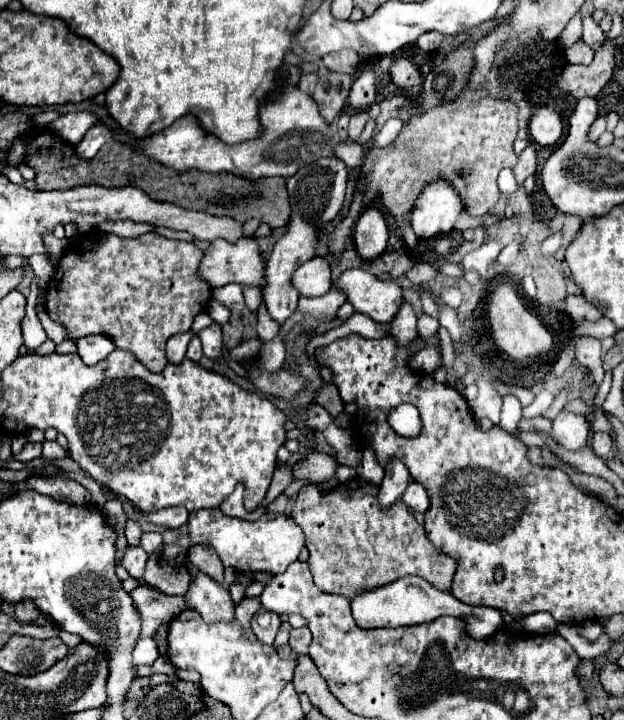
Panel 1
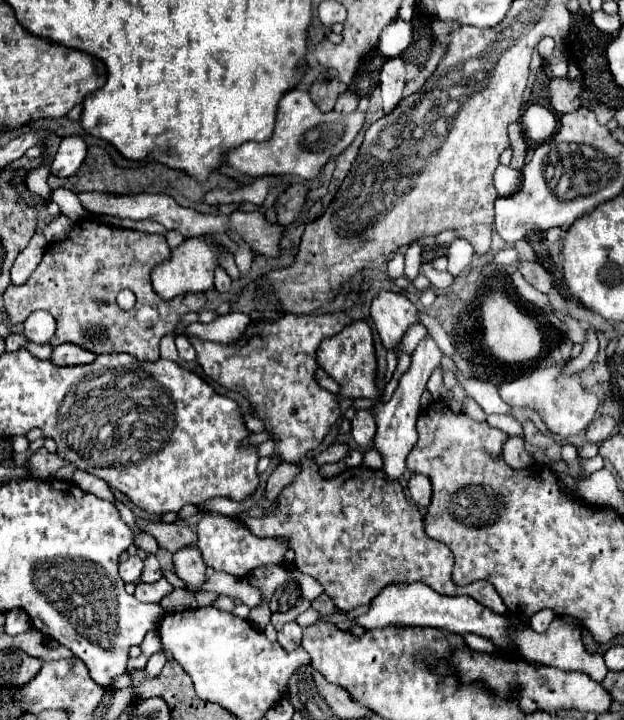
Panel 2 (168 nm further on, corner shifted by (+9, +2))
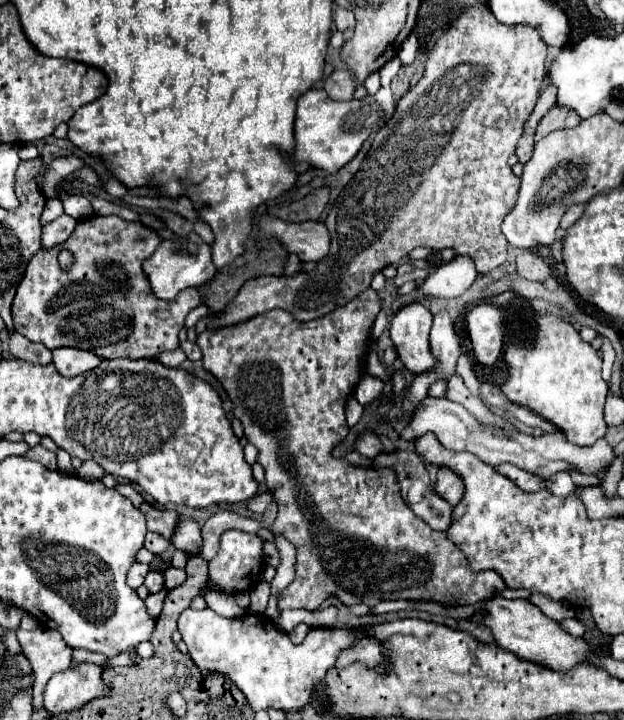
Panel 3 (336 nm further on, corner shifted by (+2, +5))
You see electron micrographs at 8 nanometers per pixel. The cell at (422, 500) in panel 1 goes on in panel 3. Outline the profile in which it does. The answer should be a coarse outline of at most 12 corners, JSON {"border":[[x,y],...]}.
{"border":[[439,469],[435,491],[451,505],[463,499],[463,479]]}

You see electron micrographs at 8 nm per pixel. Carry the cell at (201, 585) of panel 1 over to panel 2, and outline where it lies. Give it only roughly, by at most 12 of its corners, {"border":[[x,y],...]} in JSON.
{"border":[[198,548],[174,554],[174,572],[188,594],[202,592],[206,564]]}

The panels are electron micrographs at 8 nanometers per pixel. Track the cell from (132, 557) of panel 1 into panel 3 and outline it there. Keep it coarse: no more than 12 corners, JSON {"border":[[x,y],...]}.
{"border":[[133,563],[127,573],[127,585],[143,585],[149,565]]}

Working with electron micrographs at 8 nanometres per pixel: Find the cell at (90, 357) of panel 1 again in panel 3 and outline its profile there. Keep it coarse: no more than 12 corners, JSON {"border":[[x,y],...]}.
{"border":[[55,349],[53,365],[63,377],[95,369],[99,357],[81,349]]}

